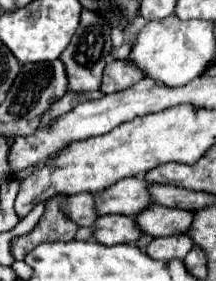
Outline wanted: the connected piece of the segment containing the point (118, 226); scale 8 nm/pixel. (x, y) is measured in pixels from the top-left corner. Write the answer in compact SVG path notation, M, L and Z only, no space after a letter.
M99 216L95 224L91 226L93 240L105 246L113 244L135 244L135 240L141 236L139 228L133 224L133 218L129 216Z

